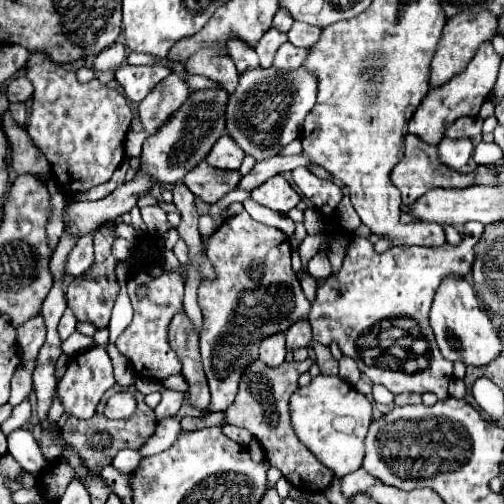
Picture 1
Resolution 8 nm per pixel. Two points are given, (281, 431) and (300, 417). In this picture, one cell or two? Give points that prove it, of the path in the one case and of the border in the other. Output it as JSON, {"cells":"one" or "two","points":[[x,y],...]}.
{"cells":"two","points":[[298,387],[291,395],[289,401],[291,427],[299,441],[302,441],[303,445],[310,449],[311,453],[323,465],[332,469],[336,476]]}

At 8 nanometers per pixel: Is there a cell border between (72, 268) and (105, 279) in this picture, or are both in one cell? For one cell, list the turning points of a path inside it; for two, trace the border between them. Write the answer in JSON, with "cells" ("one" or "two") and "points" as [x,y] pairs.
{"cells":"two","points":[[75,278],[85,274],[85,271],[93,264],[94,236],[97,230]]}

